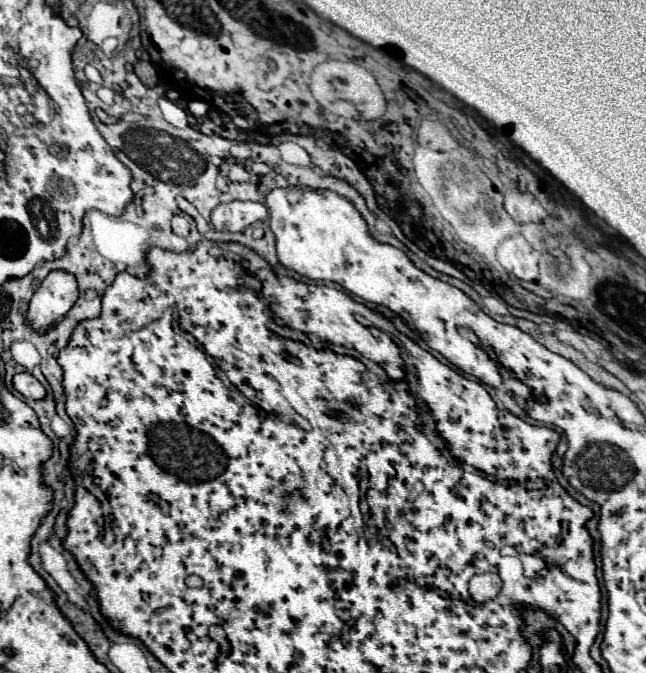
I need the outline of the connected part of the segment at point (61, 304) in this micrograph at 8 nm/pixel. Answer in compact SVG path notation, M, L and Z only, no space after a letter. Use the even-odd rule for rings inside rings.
M50 270L34 292L28 308L28 324L34 332L50 332L78 300L76 276L66 270Z

